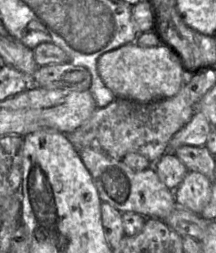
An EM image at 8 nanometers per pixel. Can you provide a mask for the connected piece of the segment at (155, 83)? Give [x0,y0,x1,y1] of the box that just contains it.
[97,42,187,103]

